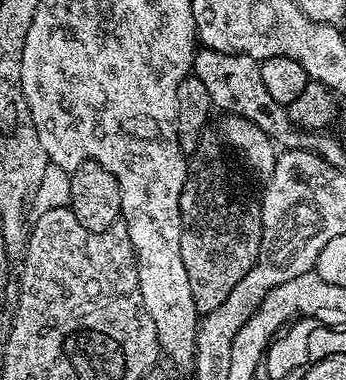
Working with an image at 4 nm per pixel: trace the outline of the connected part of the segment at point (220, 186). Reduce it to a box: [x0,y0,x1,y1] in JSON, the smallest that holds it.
[180,129,262,313]

